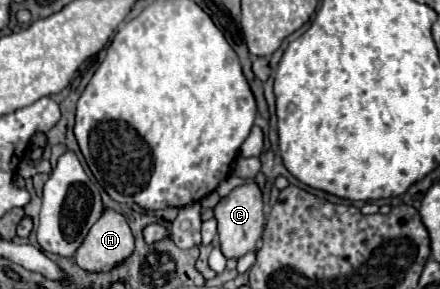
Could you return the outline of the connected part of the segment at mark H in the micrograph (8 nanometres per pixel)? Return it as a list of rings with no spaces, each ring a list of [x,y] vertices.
[[[105,208],[101,218],[91,226],[75,260],[83,270],[109,270],[133,250],[133,234],[123,214]]]

